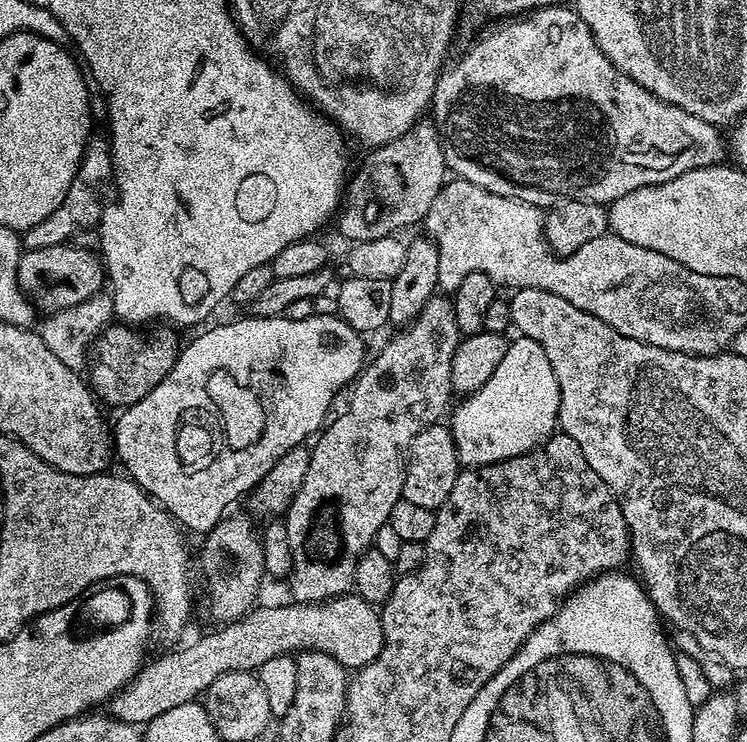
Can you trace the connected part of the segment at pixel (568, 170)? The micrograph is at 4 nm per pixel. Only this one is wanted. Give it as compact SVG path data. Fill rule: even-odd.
M575 7L537 8L534 12L505 19L492 26L485 36L478 37L469 46L468 53L461 60L456 60L451 64L452 61L441 71L430 105L431 119L439 128L440 142L444 145L445 165L451 171L453 168L456 171L453 173L459 179L474 182L474 186L482 186L482 190L490 190L499 196L509 196L537 206L545 206L544 204L555 206L564 200L594 202L607 206L613 204L618 198L630 194L630 190L670 182L670 178L678 178L678 174L686 174L686 170L714 166L725 159L726 140L725 137L724 140L720 137L721 129L710 122L702 122L702 118L694 118L694 114L686 114L686 110L662 98L651 96L645 88L638 86L638 82L634 82L629 76L616 69L610 62L610 58L598 46L586 22L582 22Z

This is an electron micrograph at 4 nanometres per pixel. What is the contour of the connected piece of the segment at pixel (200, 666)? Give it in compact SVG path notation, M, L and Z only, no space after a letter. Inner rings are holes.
M355 594L335 596L332 600L315 604L287 603L280 604L277 608L253 607L252 611L245 616L240 616L237 620L229 620L223 626L217 627L220 628L217 632L212 632L209 636L204 636L201 640L196 640L193 644L178 649L177 652L168 652L165 656L158 657L157 660L149 659L136 673L136 677L126 686L119 688L112 695L112 699L107 701L107 715L127 724L146 726L151 720L158 718L158 714L166 714L166 710L174 710L174 706L199 701L204 691L218 678L222 678L222 674L256 672L262 666L262 662L267 662L269 658L275 656L299 654L305 650L321 652L330 654L330 658L334 658L342 667L349 670L365 668L370 662L374 662L374 658L378 658L384 639L377 605L366 602Z

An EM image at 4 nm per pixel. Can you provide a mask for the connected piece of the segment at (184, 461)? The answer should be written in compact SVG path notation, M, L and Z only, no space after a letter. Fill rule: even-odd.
M314 314L310 318L301 320L290 320L287 316L253 316L245 315L245 320L232 320L229 324L220 324L217 328L212 328L209 332L204 332L201 336L196 336L192 341L185 343L180 350L180 356L174 362L170 374L146 394L138 402L134 402L129 408L123 409L120 416L114 420L114 456L117 461L121 460L128 469L127 475L137 484L143 492L148 493L177 524L181 529L189 533L200 532L206 534L214 530L218 521L224 519L228 508L236 499L247 497L253 488L258 487L264 475L269 472L278 461L283 458L292 448L299 448L305 442L311 441L325 427L329 419L328 411L332 408L332 399L336 392L340 392L349 387L360 375L365 363L364 340L361 333L352 329L345 320L341 320L339 315L322 316Z

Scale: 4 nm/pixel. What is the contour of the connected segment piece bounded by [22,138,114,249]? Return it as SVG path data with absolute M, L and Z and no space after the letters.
M89 139L88 148L84 151L84 157L80 163L80 169L76 171L74 182L70 186L70 190L66 190L66 198L58 206L58 210L54 210L54 214L50 214L50 218L38 222L38 226L34 226L29 232L23 233L22 244L25 249L66 244L75 237L72 236L75 232L80 232L83 228L90 227L91 224L92 227L99 225L100 215L104 213L106 203L104 191L107 188L109 191L114 177L112 174L112 150L109 141L96 139Z

